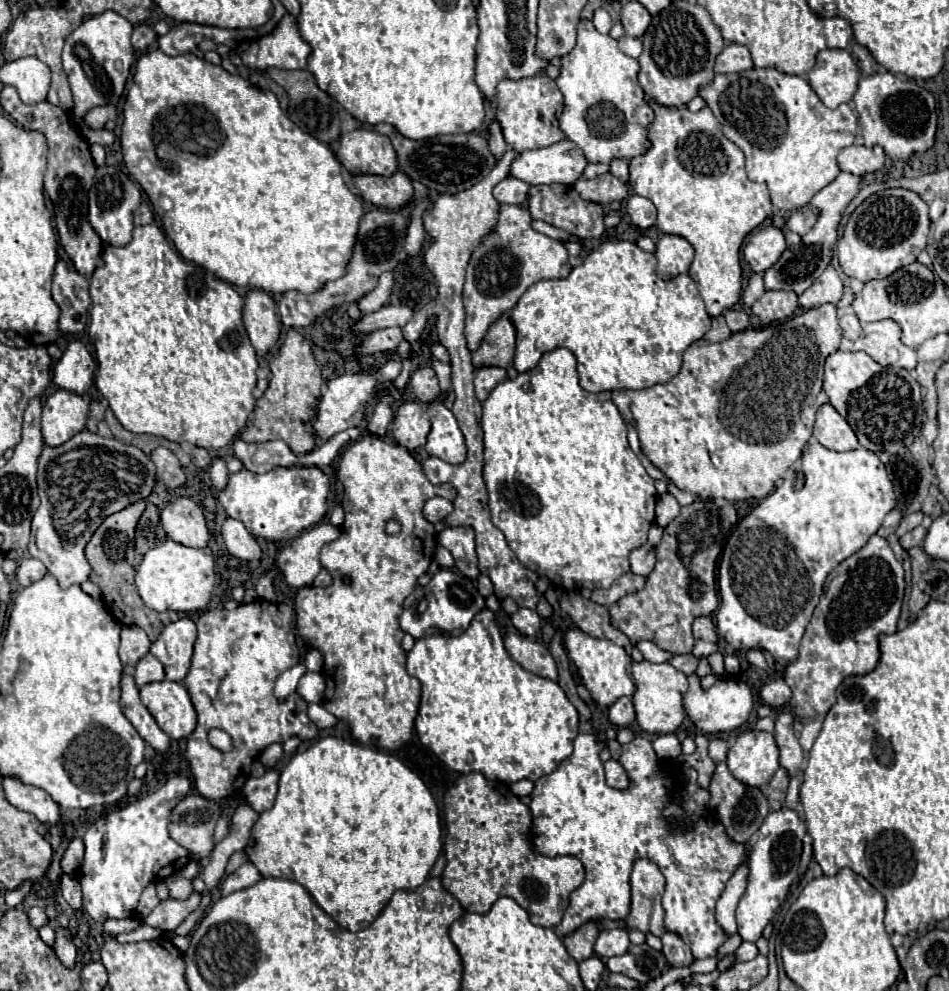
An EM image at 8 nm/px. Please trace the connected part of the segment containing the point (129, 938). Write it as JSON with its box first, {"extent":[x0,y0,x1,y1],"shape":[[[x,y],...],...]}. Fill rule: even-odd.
{"extent":[116,924,162,942],"shape":[[[140,924],[134,932],[128,932],[128,934],[118,934],[116,940],[118,942],[140,942],[140,940],[154,940],[162,936],[162,930],[158,928],[152,928],[148,924]]]}

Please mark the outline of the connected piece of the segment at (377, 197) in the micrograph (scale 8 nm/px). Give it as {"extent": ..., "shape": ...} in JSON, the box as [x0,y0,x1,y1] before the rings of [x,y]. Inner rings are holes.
{"extent":[352,172,414,210],"shape":[[[396,172],[392,176],[374,176],[374,174],[360,174],[352,176],[354,186],[360,190],[360,196],[374,206],[396,210],[408,204],[410,194],[414,192],[410,178],[406,174]]]}

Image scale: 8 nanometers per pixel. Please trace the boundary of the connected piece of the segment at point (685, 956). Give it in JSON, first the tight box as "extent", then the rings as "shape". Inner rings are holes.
{"extent":[662,932,694,966],"shape":[[[666,932],[662,936],[662,944],[664,944],[664,956],[670,966],[690,966],[694,962],[690,948],[682,942],[682,938],[678,938],[678,934]]]}

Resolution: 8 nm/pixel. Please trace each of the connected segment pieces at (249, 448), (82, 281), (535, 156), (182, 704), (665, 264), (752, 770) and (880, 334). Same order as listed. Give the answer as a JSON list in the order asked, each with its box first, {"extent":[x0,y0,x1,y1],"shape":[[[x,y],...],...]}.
[{"extent":[234,440,298,474],"shape":[[[244,440],[234,442],[234,456],[244,462],[244,468],[256,474],[268,472],[278,466],[298,464],[296,454],[284,440],[272,440],[264,444],[248,444]]]},{"extent":[52,258,90,334],"shape":[[[62,258],[56,262],[54,280],[52,280],[52,298],[62,310],[60,330],[62,334],[78,334],[86,328],[90,294],[86,276],[78,274],[74,268],[68,268],[68,262]]]},{"extent":[510,140,586,186],"shape":[[[562,140],[546,148],[520,152],[510,164],[510,176],[526,184],[566,184],[572,186],[586,168],[586,158],[574,142]]]},{"extent":[140,682,196,740],"shape":[[[150,682],[140,688],[142,704],[150,710],[158,726],[174,740],[188,738],[196,728],[196,710],[190,694],[180,682]]]},{"extent":[654,234,694,280],"shape":[[[666,234],[656,244],[654,254],[656,254],[656,260],[658,260],[656,274],[662,280],[672,280],[674,276],[688,272],[692,258],[694,258],[694,248],[682,236]]]},{"extent":[726,730,780,788],"shape":[[[746,730],[746,732],[738,734],[734,746],[728,750],[728,760],[726,762],[728,762],[728,768],[734,774],[734,778],[738,778],[740,782],[746,782],[748,786],[764,788],[770,782],[770,778],[774,776],[774,772],[780,768],[776,740],[770,732]]]},{"extent":[852,320,916,370],"shape":[[[894,320],[864,324],[860,338],[852,344],[852,350],[866,352],[882,366],[912,370],[916,368],[916,350],[902,344],[900,332],[902,330]]]}]

